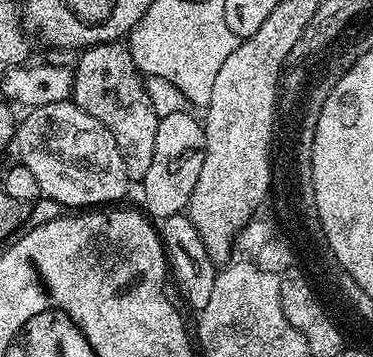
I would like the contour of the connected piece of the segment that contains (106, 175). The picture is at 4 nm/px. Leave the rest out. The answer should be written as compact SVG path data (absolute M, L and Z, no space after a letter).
M70 100L31 107L25 114L16 128L16 149L22 155L20 163L36 174L45 199L71 204L74 210L121 201L118 199L132 181L126 174L124 158L120 158L116 138L92 114Z

